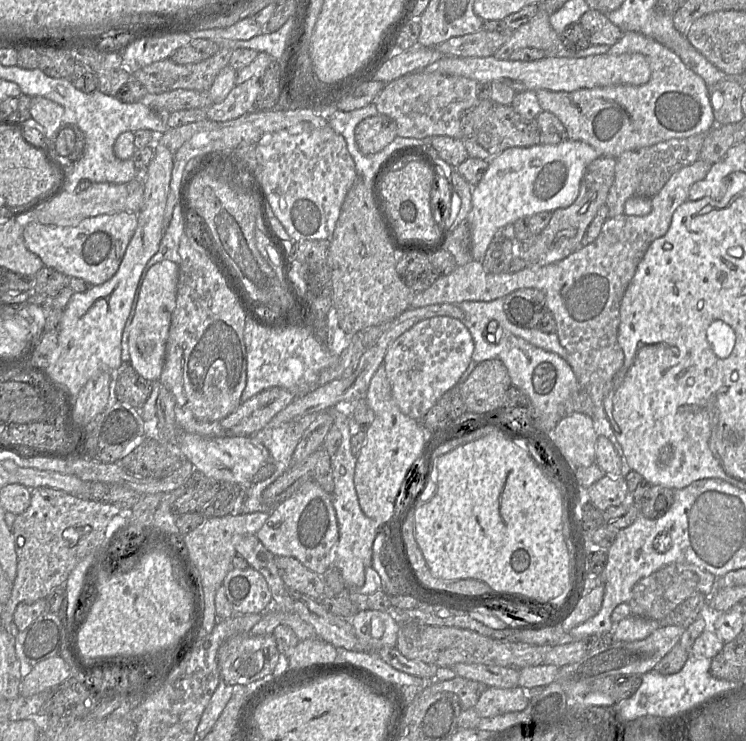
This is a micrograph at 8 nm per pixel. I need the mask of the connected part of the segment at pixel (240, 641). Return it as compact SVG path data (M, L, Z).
M240 634L225 640L218 649L221 678L230 685L246 685L269 678L280 658L272 635Z

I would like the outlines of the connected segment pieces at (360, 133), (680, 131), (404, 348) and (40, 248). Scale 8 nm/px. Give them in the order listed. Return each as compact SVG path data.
M380 113L363 119L355 129L356 143L360 151L365 155L380 152L397 136L396 122Z
M624 32L608 53L642 54L650 66L650 80L639 86L613 85L573 92L535 92L543 111L553 113L562 122L569 139L589 144L600 157L617 158L626 151L663 141L706 134L715 126L709 86L674 51L638 32Z
M446 316L422 320L396 338L387 348L383 365L400 411L422 421L441 396L458 384L472 360L473 351L469 330L461 321Z
M132 212L85 218L77 226L29 222L23 227L23 239L27 249L36 254L44 266L69 277L81 278L91 285L99 285L117 272L137 224L137 214Z

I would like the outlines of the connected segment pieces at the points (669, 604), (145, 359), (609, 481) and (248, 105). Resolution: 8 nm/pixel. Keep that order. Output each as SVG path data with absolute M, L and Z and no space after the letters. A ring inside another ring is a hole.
M672 563L650 575L639 579L633 586L628 602L618 604L611 613L611 621L616 624L631 613L635 616L664 621L666 617L684 600L695 593L711 596L717 588L716 576L689 563Z
M163 260L149 268L130 325L128 338L130 363L149 381L158 381L162 374L172 313L176 307L178 276L179 265L170 260Z
M604 475L587 490L592 504L604 511L610 506L621 504L625 500L628 486L624 477Z
M250 78L236 85L223 101L206 108L207 119L218 122L228 121L255 109L260 90L259 78Z

